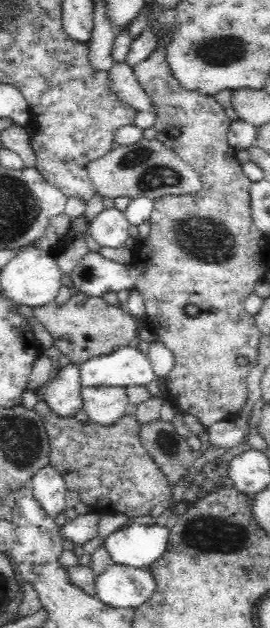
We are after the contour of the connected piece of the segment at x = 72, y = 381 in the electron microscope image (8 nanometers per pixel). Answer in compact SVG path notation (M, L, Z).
M69 363L64 367L57 367L55 377L36 393L43 393L50 411L57 416L74 417L83 405L80 366Z

